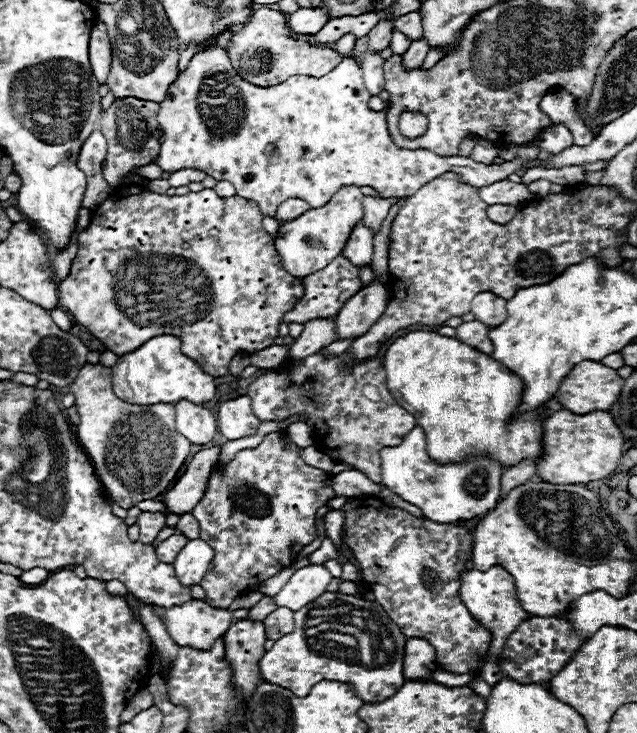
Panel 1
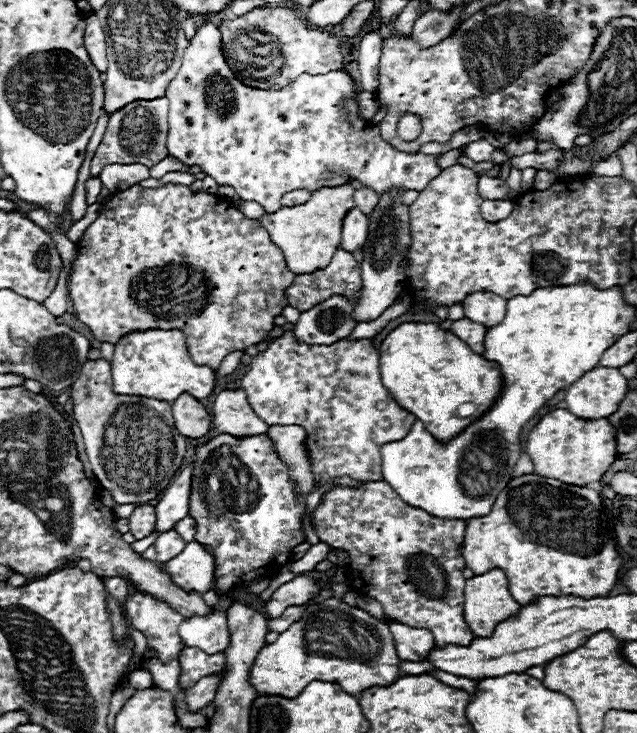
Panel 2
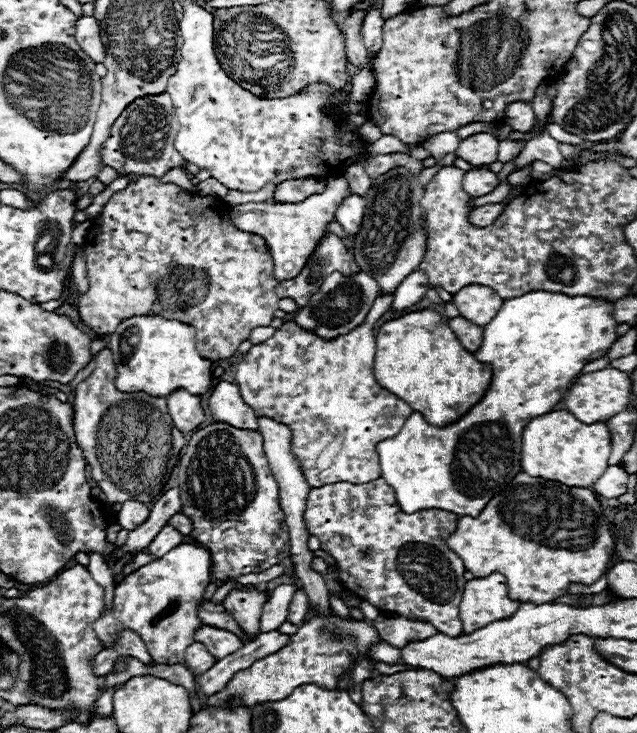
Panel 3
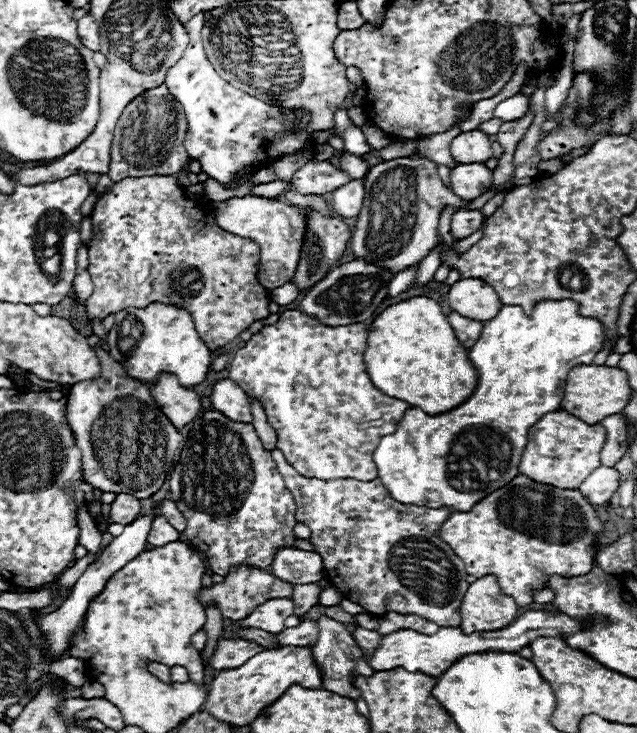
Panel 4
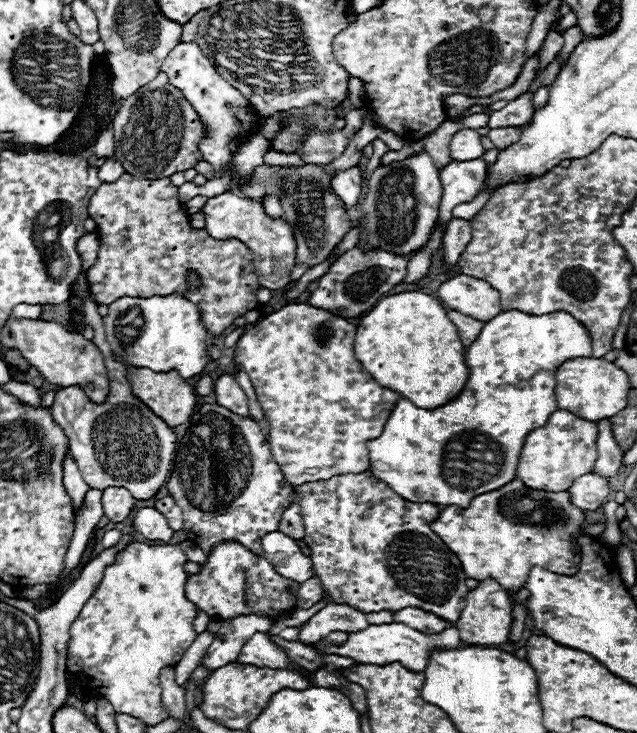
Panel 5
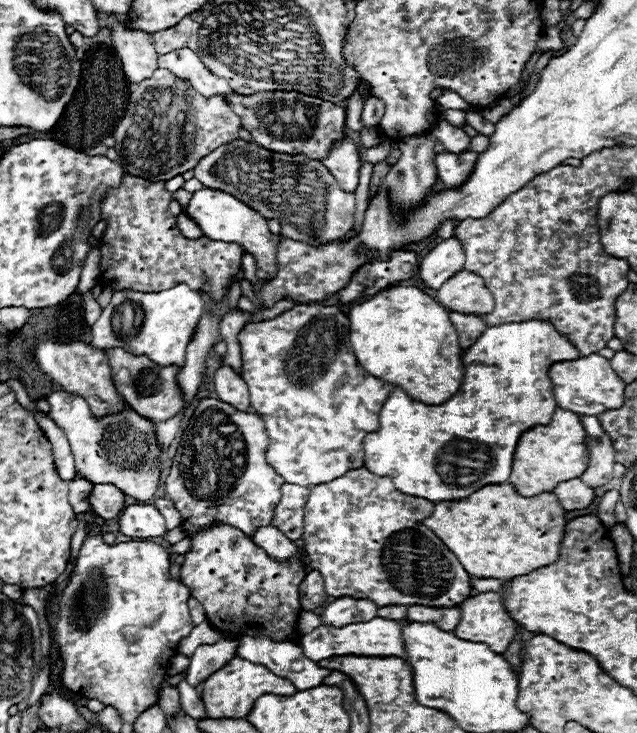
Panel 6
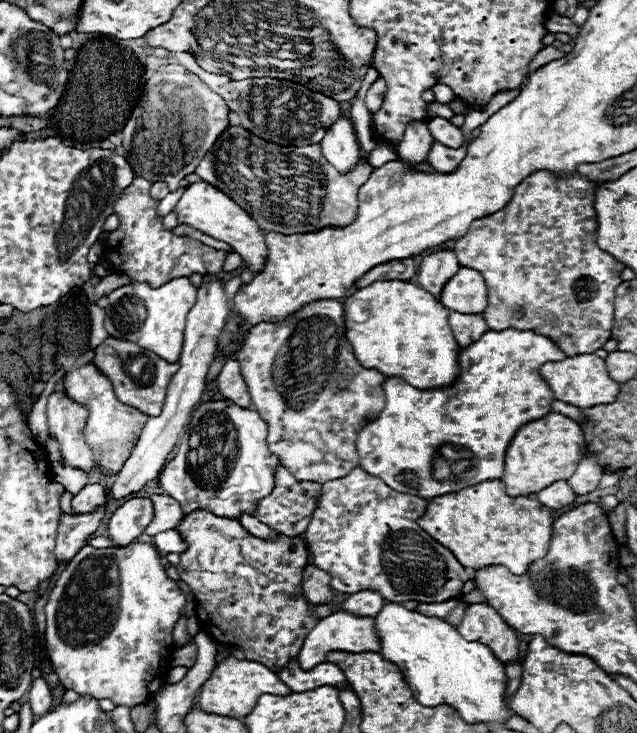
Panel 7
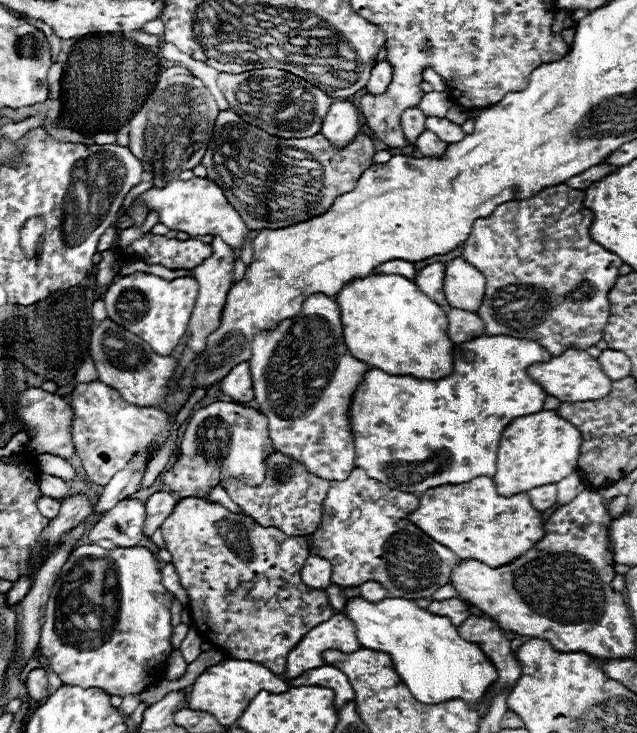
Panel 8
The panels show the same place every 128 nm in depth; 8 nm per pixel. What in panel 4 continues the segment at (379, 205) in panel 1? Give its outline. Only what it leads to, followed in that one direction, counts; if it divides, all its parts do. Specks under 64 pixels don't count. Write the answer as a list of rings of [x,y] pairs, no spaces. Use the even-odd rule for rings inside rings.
[[[344,152],[342,156],[342,170],[348,172],[350,180],[362,180],[368,174],[368,162],[362,160],[360,156],[352,156]]]

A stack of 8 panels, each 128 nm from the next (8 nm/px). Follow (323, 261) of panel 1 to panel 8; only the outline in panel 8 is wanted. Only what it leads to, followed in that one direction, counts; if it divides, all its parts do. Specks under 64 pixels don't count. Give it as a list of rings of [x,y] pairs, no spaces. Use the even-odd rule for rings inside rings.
[[[192,178],[188,182],[172,180],[164,186],[156,186],[140,194],[140,200],[144,200],[150,210],[156,210],[160,214],[160,222],[166,224],[170,230],[180,230],[190,236],[220,236],[234,250],[242,250],[244,238],[250,236],[250,228],[244,224],[242,216],[230,206],[222,188],[206,178]]]

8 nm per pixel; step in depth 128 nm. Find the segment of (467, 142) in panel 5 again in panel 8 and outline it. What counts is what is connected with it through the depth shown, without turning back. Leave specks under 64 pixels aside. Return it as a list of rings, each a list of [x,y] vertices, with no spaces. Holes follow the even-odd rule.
[[[430,116],[430,118],[426,118],[426,128],[428,128],[430,132],[434,132],[440,140],[448,142],[448,144],[460,142],[460,140],[466,136],[458,124],[450,122],[450,120],[446,120],[446,118],[434,118],[434,116]]]

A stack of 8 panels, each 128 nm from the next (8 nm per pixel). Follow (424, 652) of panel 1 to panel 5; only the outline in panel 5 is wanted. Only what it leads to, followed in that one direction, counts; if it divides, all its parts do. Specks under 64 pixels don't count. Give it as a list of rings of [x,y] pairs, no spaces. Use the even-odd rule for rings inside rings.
[[[404,608],[394,612],[394,622],[408,624],[410,628],[416,628],[420,632],[442,632],[450,626],[446,620],[440,620],[438,616],[432,616],[430,612],[424,612],[420,608]]]

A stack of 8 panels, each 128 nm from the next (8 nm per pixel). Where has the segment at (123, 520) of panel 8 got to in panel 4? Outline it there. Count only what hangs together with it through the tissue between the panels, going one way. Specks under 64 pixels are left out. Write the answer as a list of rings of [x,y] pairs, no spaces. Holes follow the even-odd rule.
[[[156,516],[156,520],[152,522],[152,532],[148,534],[148,544],[158,548],[176,540],[180,540],[180,532],[174,530],[164,516]]]

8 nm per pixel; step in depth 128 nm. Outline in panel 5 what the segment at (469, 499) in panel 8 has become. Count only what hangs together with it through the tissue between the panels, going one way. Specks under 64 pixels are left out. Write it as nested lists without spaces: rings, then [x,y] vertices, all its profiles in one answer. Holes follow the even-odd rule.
[[[514,478],[510,484],[486,492],[484,496],[476,496],[468,508],[456,508],[456,506],[446,506],[440,516],[432,522],[432,530],[448,544],[448,548],[460,558],[464,572],[470,578],[484,580],[484,578],[494,578],[508,594],[516,594],[520,588],[524,588],[526,578],[534,566],[540,566],[550,572],[566,574],[572,576],[578,572],[578,562],[576,562],[576,536],[580,534],[582,526],[586,522],[584,510],[576,508],[570,502],[568,492],[544,492],[544,490],[530,490],[524,486],[520,478]]]

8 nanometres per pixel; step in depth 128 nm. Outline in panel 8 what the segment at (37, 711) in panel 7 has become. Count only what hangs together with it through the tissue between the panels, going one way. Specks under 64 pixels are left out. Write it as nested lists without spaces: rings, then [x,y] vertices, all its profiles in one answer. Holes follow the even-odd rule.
[[[36,668],[28,674],[28,680],[26,680],[26,688],[28,688],[28,696],[32,700],[44,700],[48,698],[48,678],[46,678],[46,672],[42,668]]]

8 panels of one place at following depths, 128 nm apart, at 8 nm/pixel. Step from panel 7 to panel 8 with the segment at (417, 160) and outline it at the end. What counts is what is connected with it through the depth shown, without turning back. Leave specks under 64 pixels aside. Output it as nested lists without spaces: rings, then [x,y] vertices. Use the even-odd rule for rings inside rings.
[[[408,108],[402,114],[402,128],[404,128],[404,136],[406,136],[408,146],[416,146],[416,138],[426,130],[424,122],[426,122],[426,116],[418,108]]]

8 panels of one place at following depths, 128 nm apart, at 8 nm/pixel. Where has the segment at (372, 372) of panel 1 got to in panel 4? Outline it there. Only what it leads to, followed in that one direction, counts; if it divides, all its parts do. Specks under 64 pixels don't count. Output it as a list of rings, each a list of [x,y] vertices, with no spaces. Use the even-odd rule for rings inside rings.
[[[408,268],[398,276],[394,276],[392,282],[388,284],[388,298],[396,298],[400,292],[408,290],[408,286],[414,282],[414,274],[416,274],[416,268]],[[286,310],[280,314],[280,320],[276,324],[264,326],[260,334],[252,336],[250,342],[240,348],[230,362],[230,378],[250,398],[256,398],[262,404],[268,422],[278,434],[276,448],[282,450],[286,462],[304,478],[374,480],[378,476],[372,458],[374,448],[378,446],[382,436],[396,432],[398,422],[410,408],[408,402],[386,396],[372,384],[364,364],[366,346],[366,322],[328,328],[298,310]]]

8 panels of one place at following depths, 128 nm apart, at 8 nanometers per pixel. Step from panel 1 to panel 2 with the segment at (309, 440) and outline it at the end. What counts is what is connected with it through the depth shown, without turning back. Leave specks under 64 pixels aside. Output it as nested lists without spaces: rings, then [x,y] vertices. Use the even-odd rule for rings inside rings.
[[[298,424],[270,426],[268,436],[276,442],[280,458],[292,468],[290,476],[298,484],[298,490],[312,492],[314,480],[310,476],[310,464],[306,462],[306,430]]]

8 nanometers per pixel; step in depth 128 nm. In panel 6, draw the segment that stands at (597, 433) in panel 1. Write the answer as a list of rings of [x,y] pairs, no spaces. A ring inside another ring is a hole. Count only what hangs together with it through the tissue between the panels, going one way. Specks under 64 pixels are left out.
[[[556,408],[550,424],[534,426],[520,436],[508,482],[516,484],[516,490],[522,496],[536,496],[542,492],[552,492],[564,480],[582,476],[586,466],[588,466],[588,434],[580,422],[580,416],[570,410]]]

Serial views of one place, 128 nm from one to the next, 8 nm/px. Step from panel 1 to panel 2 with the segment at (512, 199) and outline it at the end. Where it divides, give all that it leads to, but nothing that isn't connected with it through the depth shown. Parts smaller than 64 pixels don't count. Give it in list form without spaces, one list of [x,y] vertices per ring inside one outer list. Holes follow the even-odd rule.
[[[480,176],[478,180],[478,192],[484,200],[506,200],[510,188],[506,186],[506,182],[502,178],[488,178],[488,176]]]

